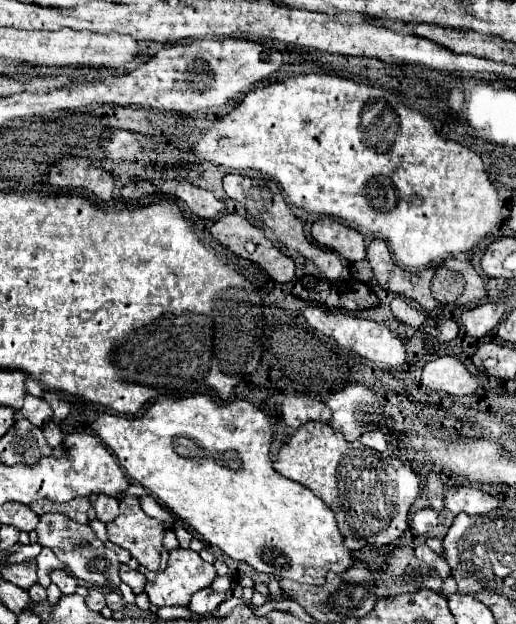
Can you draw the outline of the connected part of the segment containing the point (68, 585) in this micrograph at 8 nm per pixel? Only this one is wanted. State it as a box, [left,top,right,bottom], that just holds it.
[51,569,79,595]

